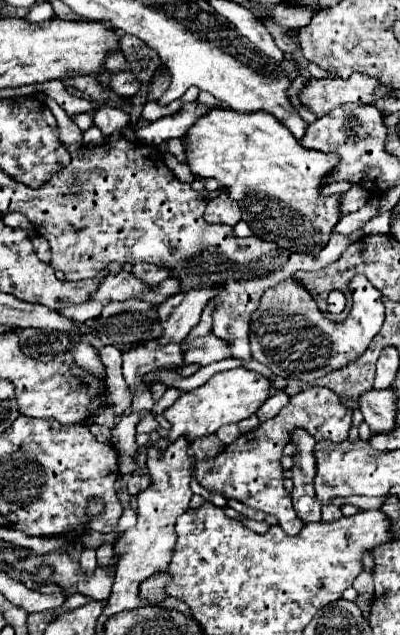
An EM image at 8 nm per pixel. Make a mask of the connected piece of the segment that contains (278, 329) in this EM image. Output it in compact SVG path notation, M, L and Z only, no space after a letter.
M357 275L351 281L353 307L343 323L327 321L313 297L295 279L285 279L267 289L261 297L259 309L251 317L251 353L253 359L267 365L279 377L293 377L313 381L325 373L357 359L383 325L381 293L367 277Z

